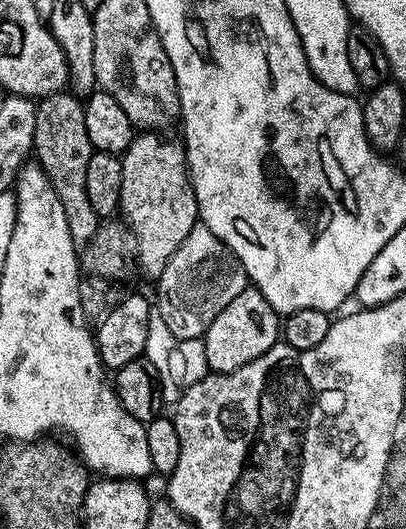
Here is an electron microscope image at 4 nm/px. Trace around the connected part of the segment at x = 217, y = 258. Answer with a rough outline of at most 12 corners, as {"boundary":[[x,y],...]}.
{"boundary":[[206,225],[188,231],[156,285],[156,312],[201,338],[248,278]]}

